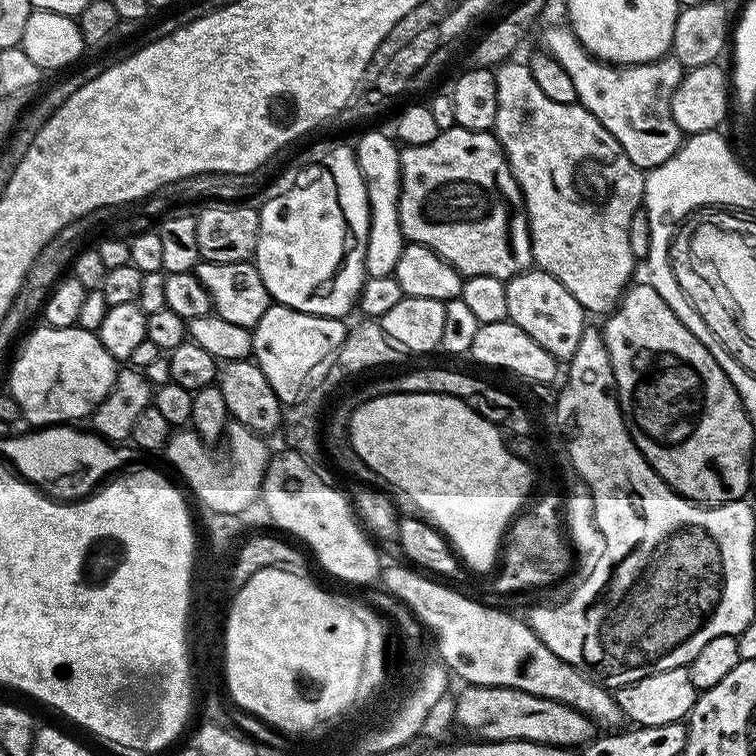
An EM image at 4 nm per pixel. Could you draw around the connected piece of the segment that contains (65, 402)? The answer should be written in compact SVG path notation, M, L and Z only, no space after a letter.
M79 326L39 327L23 337L19 345L20 353L18 348L12 373L8 376L7 391L19 415L25 416L32 426L60 426L65 422L80 422L76 420L83 416L85 419L99 406L102 398L110 394L116 381L118 362L102 346L95 332Z

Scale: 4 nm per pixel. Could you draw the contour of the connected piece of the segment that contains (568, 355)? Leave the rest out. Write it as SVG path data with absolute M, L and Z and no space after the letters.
M539 270L518 274L506 283L506 310L512 324L518 326L518 330L526 330L557 362L571 360L586 327L586 313L578 298L574 298L558 278Z

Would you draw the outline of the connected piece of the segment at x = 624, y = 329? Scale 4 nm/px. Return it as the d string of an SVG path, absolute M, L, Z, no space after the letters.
M647 282L633 283L620 297L619 304L612 309L605 320L608 321L604 326L602 325L602 335L604 348L610 354L610 366L614 370L616 400L620 404L624 422L628 425L630 438L636 443L639 452L648 459L651 468L670 485L674 492L688 500L693 500L695 504L711 506L741 499L745 495L744 491L748 488L748 451L752 448L754 422L748 417L748 411L744 409L744 404L736 393L736 387L732 385L730 378L722 370L722 366L718 366L714 354L710 354L710 350L706 350L706 346L702 346L702 342L698 342L698 338L694 338L694 334L690 334L690 330L686 330L686 326L674 314L674 310L670 310L670 306L666 306L666 302L662 302L660 295Z

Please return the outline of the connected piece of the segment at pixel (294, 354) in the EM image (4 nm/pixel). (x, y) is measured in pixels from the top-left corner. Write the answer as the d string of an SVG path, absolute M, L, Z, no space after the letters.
M275 302L268 307L266 314L262 314L262 318L258 318L256 325L250 329L251 359L256 361L262 374L266 374L266 382L270 382L270 390L274 390L281 405L295 405L301 399L300 391L311 378L312 371L339 350L348 337L349 325L344 323L343 319L334 316L306 314Z

